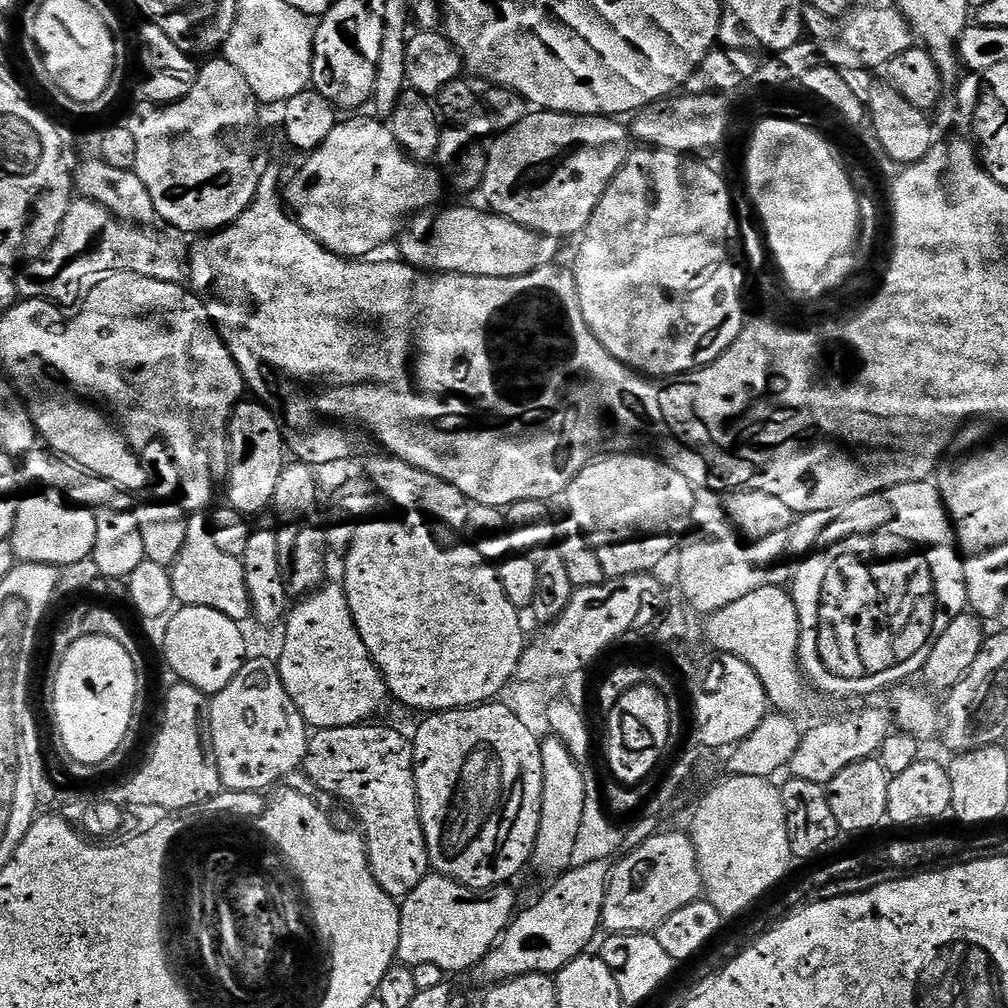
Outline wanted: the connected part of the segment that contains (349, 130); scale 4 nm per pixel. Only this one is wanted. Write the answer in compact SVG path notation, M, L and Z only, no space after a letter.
M371 118L372 120L344 120L341 119L334 126L334 130L330 130L330 138L326 138L326 142L322 142L322 146L318 146L313 152L307 153L304 165L296 172L296 177L292 180L292 185L286 188L286 204L290 209L291 215L298 223L310 233L316 241L322 246L326 246L331 252L337 252L340 256L349 258L368 258L373 254L375 248L380 248L383 244L388 244L397 239L398 233L401 231L402 225L406 218L411 218L417 214L423 213L431 204L439 205L440 199L444 196L445 185L442 183L442 176L435 167L429 166L427 163L419 160L413 160L411 156L405 152L404 147L394 138L391 127L383 119Z

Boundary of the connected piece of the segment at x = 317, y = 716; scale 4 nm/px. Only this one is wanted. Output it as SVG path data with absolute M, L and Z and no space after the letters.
M330 584L317 588L291 609L284 624L286 646L278 663L286 694L304 721L316 730L354 728L371 721L390 696L380 667L369 658L366 642L354 626L343 587Z

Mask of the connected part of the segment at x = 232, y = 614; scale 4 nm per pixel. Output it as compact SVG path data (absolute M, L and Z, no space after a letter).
M204 514L189 515L186 526L186 543L182 554L170 566L175 599L184 606L206 606L226 614L226 618L244 622L252 616L250 594L246 590L246 574L241 557L225 554L214 542L209 517Z

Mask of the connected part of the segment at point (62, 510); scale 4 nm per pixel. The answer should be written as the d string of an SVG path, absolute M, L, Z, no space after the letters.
M40 490L37 493L37 496L25 495L18 506L18 518L10 537L17 561L49 564L63 570L74 562L89 559L98 534L96 512L68 503L58 492Z

